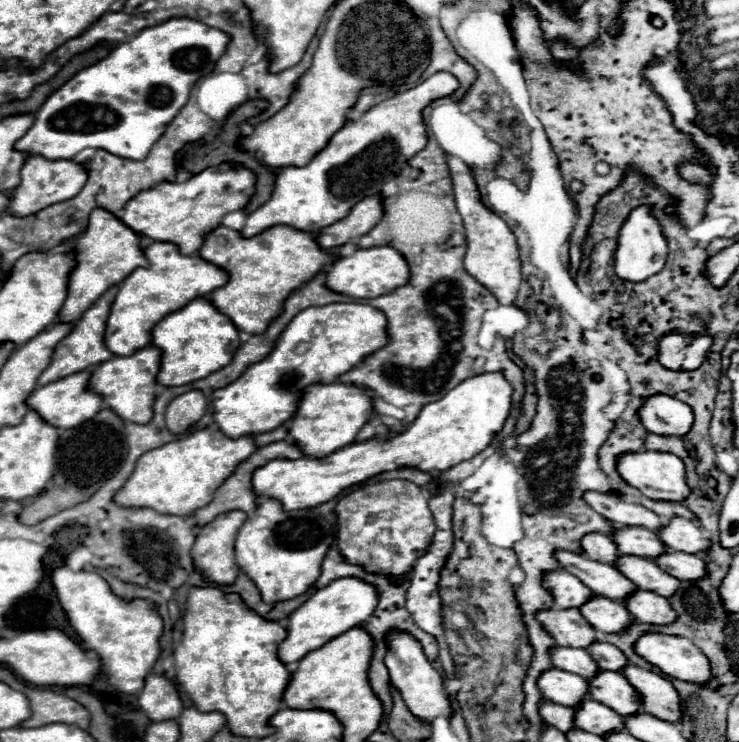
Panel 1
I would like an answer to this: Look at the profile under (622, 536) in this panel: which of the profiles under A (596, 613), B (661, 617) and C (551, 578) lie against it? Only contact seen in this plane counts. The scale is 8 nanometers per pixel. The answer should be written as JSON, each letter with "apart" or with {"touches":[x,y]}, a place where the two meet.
{"A":"apart","B":"apart","C":"apart"}

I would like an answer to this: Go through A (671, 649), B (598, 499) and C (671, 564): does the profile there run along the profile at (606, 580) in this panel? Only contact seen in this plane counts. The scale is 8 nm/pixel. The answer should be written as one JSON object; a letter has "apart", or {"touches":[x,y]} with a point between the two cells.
{"A":"apart","B":"apart","C":"apart"}

